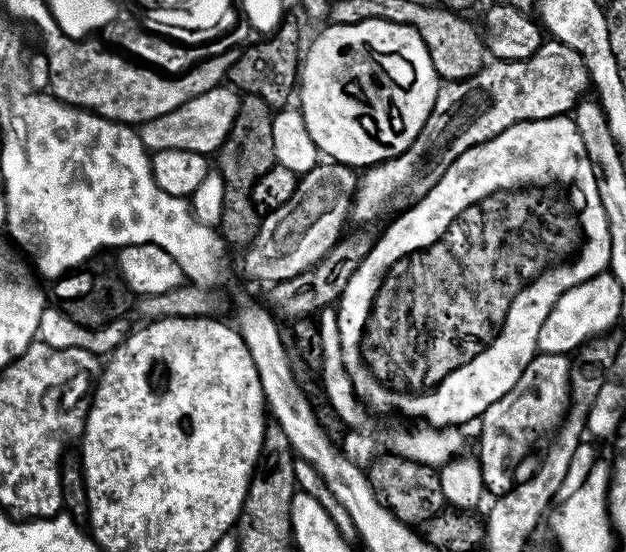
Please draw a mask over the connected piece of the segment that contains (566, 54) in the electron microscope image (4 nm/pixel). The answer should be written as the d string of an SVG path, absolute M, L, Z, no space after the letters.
M557 40L545 41L532 57L518 62L491 61L472 82L484 90L490 90L492 102L449 142L440 156L441 167L450 166L464 152L495 138L518 122L565 115L569 111L566 109L570 106L570 100L577 101L582 96L580 94L589 91L592 86L590 74L578 51Z

